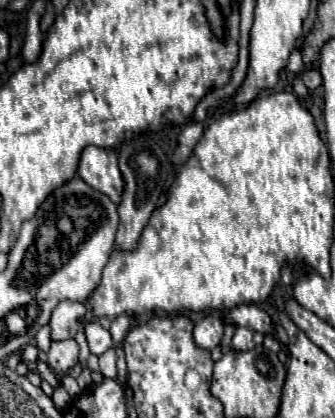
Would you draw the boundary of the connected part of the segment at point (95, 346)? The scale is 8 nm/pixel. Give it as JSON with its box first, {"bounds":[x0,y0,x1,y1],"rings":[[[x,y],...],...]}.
{"bounds":[85,321,113,355],"rings":[[[93,321],[93,323],[85,325],[85,337],[87,337],[91,353],[95,353],[95,355],[103,355],[107,349],[113,347],[111,333],[107,329],[103,329],[99,325],[99,321]]]}

